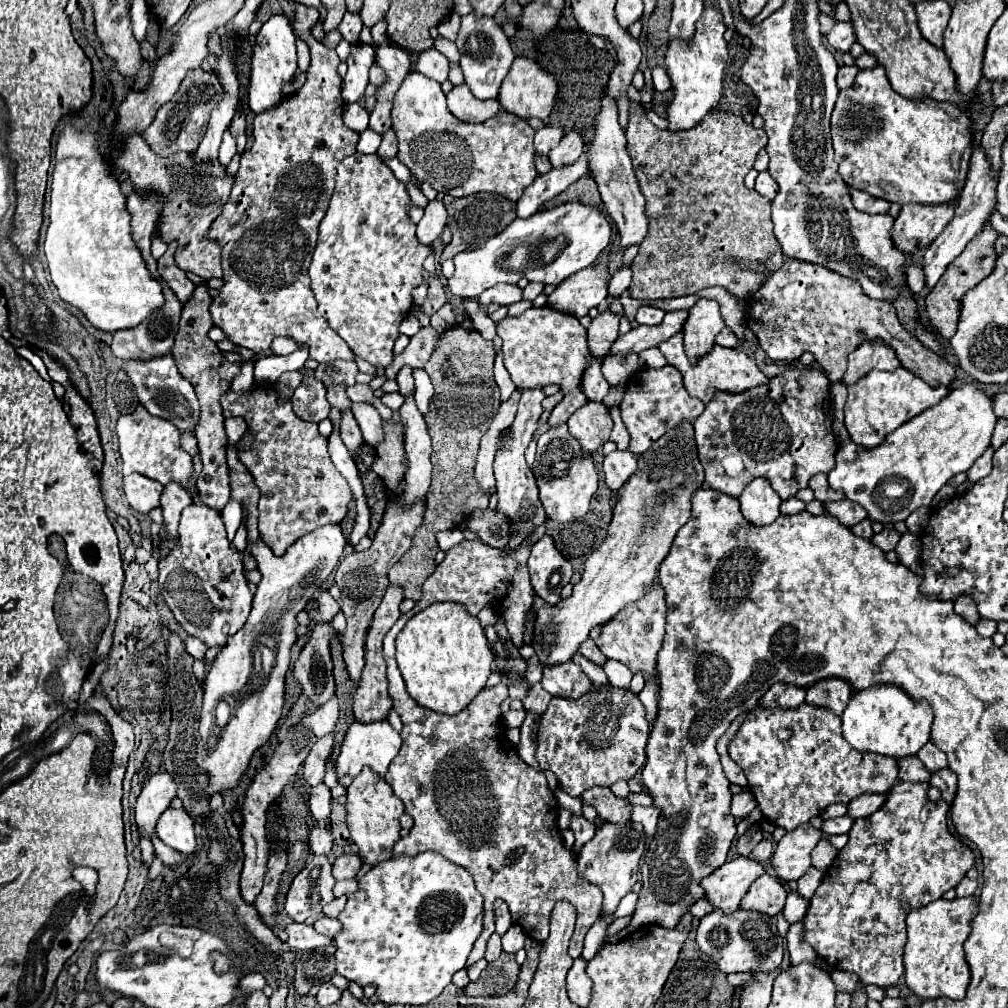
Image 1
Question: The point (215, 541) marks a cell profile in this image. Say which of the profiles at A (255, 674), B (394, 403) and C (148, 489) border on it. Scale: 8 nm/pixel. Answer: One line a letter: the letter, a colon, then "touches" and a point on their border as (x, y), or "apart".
A: touches (245, 620)
B: apart
C: apart

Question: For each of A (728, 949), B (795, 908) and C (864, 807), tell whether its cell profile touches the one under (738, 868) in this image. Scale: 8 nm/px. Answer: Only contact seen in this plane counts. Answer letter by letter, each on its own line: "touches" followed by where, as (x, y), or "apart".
A: touches (724, 911)
B: apart
C: apart

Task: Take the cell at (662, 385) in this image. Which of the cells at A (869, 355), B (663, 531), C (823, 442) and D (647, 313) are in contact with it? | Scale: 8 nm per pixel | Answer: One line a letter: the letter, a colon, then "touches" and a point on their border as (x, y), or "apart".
A: apart
B: touches (664, 434)
C: touches (700, 413)
D: apart

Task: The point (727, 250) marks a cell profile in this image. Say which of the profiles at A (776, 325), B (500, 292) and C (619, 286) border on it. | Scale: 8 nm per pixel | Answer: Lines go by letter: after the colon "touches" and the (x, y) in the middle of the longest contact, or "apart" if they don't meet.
A: touches (765, 279)
B: apart
C: touches (630, 278)

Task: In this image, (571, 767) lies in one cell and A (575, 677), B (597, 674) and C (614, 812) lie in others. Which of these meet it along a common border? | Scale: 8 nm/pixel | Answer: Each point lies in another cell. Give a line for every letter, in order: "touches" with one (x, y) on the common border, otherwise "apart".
A: touches (573, 699)
B: touches (602, 688)
C: touches (594, 787)

